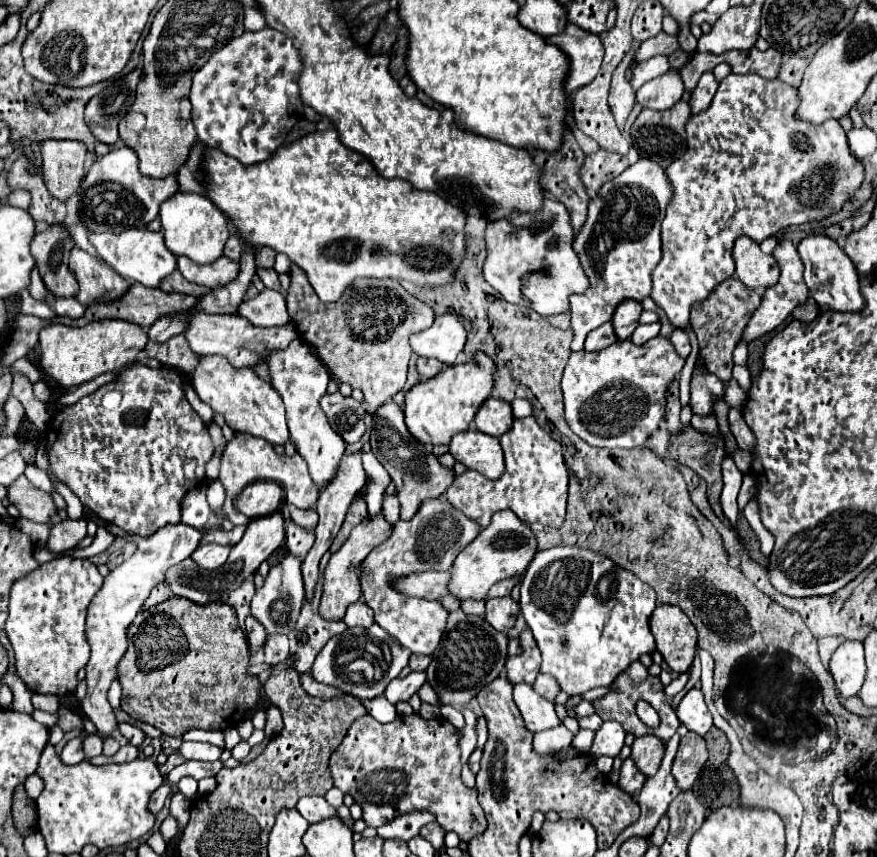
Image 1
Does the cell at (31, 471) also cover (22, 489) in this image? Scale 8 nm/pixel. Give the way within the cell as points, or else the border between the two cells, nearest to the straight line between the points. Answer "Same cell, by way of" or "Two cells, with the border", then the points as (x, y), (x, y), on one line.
Two cells, with the border (24, 475), (35, 487), (38, 487), (39, 489), (42, 489), (43, 491), (46, 491), (47, 493), (51, 494)

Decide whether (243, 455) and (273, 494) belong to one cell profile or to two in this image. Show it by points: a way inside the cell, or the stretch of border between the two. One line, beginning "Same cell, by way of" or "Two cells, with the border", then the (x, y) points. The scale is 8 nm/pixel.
Two cells, with the border (249, 521), (246, 515), (236, 512), (232, 504), (234, 498), (247, 485), (257, 481), (275, 481), (275, 483), (284, 488), (285, 501)

